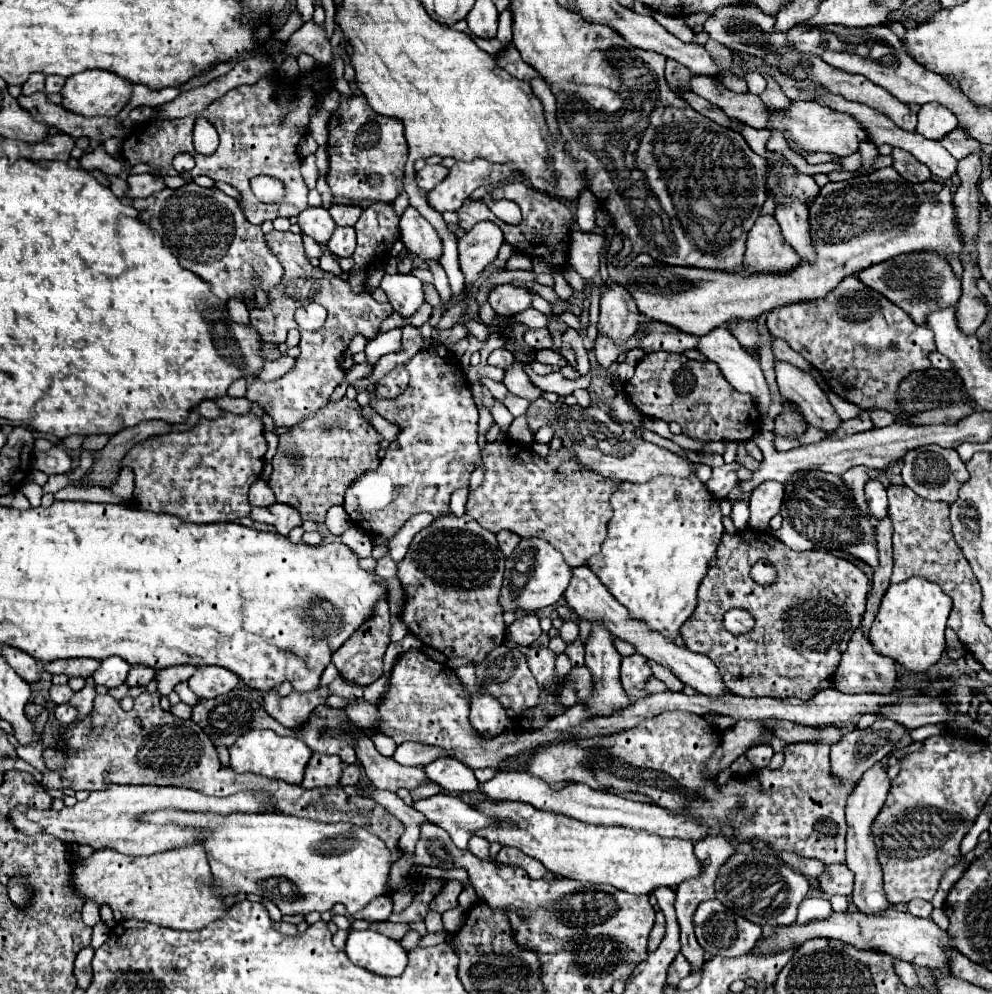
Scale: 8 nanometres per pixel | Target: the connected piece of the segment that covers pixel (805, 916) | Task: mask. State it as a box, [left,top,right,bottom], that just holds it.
[794,898,834,924]

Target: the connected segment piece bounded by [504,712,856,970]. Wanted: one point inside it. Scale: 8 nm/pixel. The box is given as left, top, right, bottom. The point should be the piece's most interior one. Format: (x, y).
(800, 807)

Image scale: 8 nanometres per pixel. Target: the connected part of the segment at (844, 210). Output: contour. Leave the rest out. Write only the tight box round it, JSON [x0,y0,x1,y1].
[608,168,966,336]

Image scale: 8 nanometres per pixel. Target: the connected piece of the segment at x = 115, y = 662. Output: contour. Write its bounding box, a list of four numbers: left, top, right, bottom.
[92,656,130,688]

